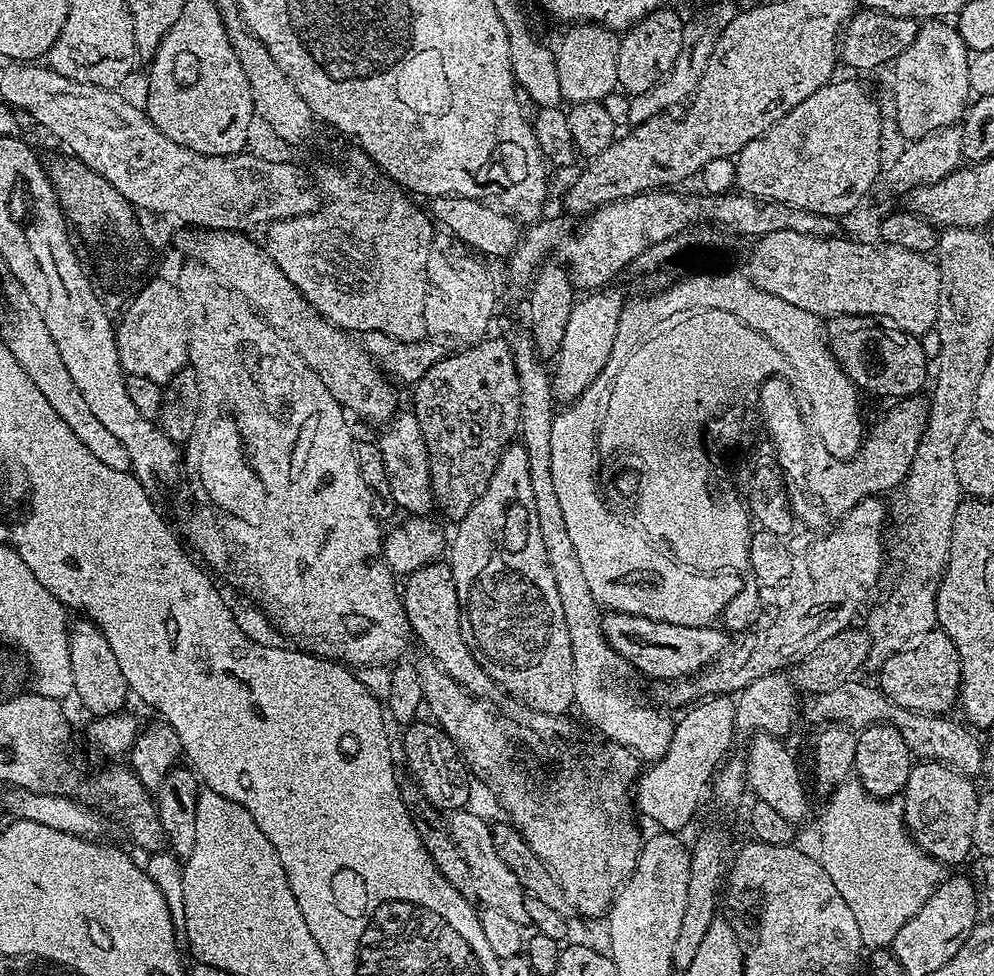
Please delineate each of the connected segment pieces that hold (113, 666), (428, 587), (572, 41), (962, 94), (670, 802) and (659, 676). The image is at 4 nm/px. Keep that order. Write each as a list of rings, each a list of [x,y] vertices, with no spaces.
[[[87,618],[73,623],[70,628],[70,664],[74,670],[74,696],[92,711],[93,717],[123,713],[124,703],[130,700],[126,674],[114,658],[114,650],[106,640],[100,627]]]
[[[439,560],[426,565],[405,579],[402,599],[409,620],[411,633],[422,642],[429,656],[439,668],[462,685],[466,692],[483,700],[491,701],[498,692],[498,685],[474,655],[464,629],[464,612],[460,610],[462,597],[457,594],[451,565]]]
[[[578,22],[569,28],[555,55],[560,97],[573,105],[599,103],[617,87],[619,35],[615,29],[591,22]]]
[[[924,22],[919,25],[913,44],[901,53],[895,65],[896,124],[905,141],[921,140],[932,132],[963,121],[970,104],[969,61],[969,48],[951,23]]]
[[[713,695],[705,699],[705,704],[697,703],[689,707],[684,718],[676,724],[676,733],[672,736],[670,750],[663,759],[655,761],[648,773],[645,771],[639,777],[640,784],[640,808],[665,832],[679,833],[679,828],[684,828],[692,820],[692,815],[700,808],[700,799],[704,791],[709,791],[718,769],[725,763],[728,751],[732,748],[732,739],[736,736],[738,721],[736,718],[736,700],[731,695]]]
[[[625,612],[605,615],[602,623],[608,645],[628,661],[639,675],[641,672],[642,675],[653,676],[656,680],[679,682],[685,678],[695,677],[723,656],[730,644],[727,640],[729,637],[716,626],[674,626],[641,616],[627,616]]]

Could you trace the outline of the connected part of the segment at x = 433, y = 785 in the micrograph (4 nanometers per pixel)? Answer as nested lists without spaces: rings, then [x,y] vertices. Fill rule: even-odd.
[[[418,720],[405,729],[407,731],[402,740],[404,758],[411,772],[415,775],[413,776],[415,781],[433,806],[439,808],[442,812],[459,811],[467,805],[465,803],[470,796],[471,777],[469,769],[464,767],[452,739],[435,723],[427,723]]]

